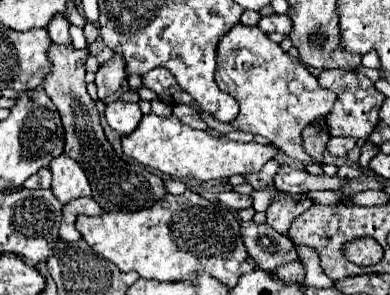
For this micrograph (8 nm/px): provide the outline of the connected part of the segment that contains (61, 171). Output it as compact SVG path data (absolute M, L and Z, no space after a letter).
M61 154L55 160L51 160L47 168L53 174L51 192L61 204L67 204L69 200L79 196L91 196L91 186L83 168L67 154Z

